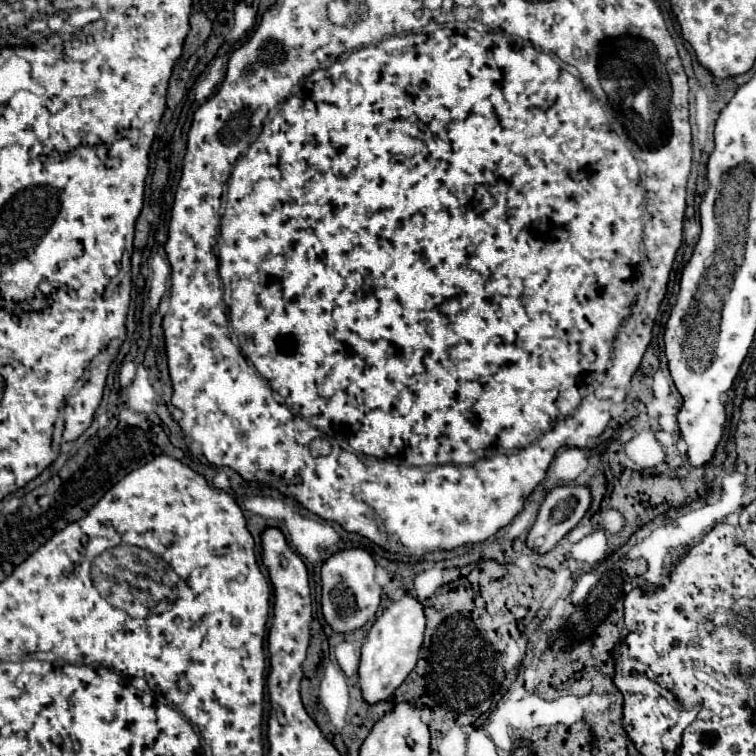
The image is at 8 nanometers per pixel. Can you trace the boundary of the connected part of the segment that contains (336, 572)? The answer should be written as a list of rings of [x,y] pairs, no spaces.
[[[348,549],[332,555],[322,565],[322,613],[334,633],[348,635],[376,617],[382,589],[374,579],[376,561],[364,549]]]

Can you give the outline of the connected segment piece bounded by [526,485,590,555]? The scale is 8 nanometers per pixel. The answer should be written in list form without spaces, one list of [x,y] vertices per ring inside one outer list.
[[[574,485],[554,487],[546,495],[544,503],[540,505],[536,521],[534,521],[534,525],[532,525],[532,529],[530,529],[528,537],[526,537],[526,545],[530,549],[534,549],[536,553],[540,553],[540,555],[548,553],[570,529],[574,529],[580,523],[580,519],[584,517],[588,507],[590,507],[590,491],[588,491],[588,487],[574,487]]]

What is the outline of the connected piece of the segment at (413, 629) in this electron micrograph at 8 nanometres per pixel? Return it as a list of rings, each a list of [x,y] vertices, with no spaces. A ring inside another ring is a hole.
[[[408,593],[392,601],[392,605],[388,605],[388,609],[374,621],[362,645],[362,659],[358,669],[358,683],[362,689],[362,699],[366,703],[374,705],[390,699],[392,693],[402,685],[402,681],[416,665],[424,637],[424,627],[426,627],[426,619],[422,605],[418,599],[414,599]]]

